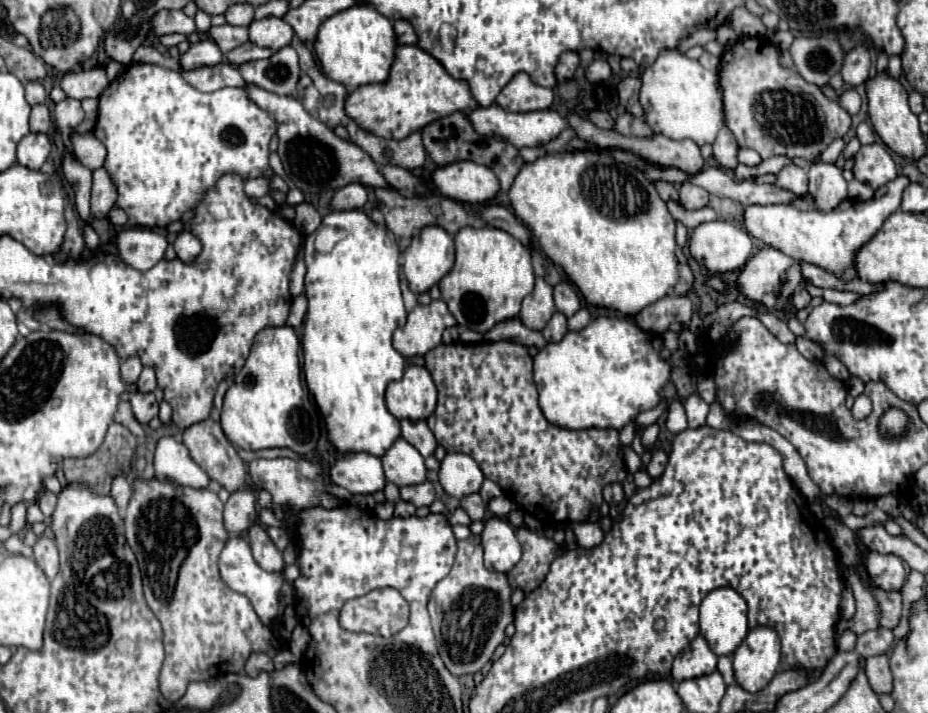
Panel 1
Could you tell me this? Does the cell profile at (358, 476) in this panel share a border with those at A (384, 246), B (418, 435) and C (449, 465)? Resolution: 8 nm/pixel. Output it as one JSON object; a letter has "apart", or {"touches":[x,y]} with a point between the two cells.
{"A":{"touches":[361,452]},"B":"apart","C":"apart"}

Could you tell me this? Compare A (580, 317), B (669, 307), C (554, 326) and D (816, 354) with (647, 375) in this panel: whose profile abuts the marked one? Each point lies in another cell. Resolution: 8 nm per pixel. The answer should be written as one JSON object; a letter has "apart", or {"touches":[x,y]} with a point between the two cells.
{"A":{"touches":[581,328]},"B":{"touches":[645,330]},"C":{"touches":[560,339]},"D":"apart"}

